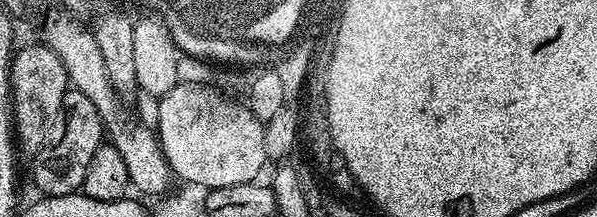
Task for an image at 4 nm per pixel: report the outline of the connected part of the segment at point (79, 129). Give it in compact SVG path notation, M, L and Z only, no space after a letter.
M70 88L65 94L65 130L63 139L55 143L55 147L44 149L32 158L33 181L37 184L37 193L46 197L58 197L68 193L76 193L87 179L87 167L91 163L95 151L103 143L103 126L99 111L95 111L95 103L87 99L77 89Z

